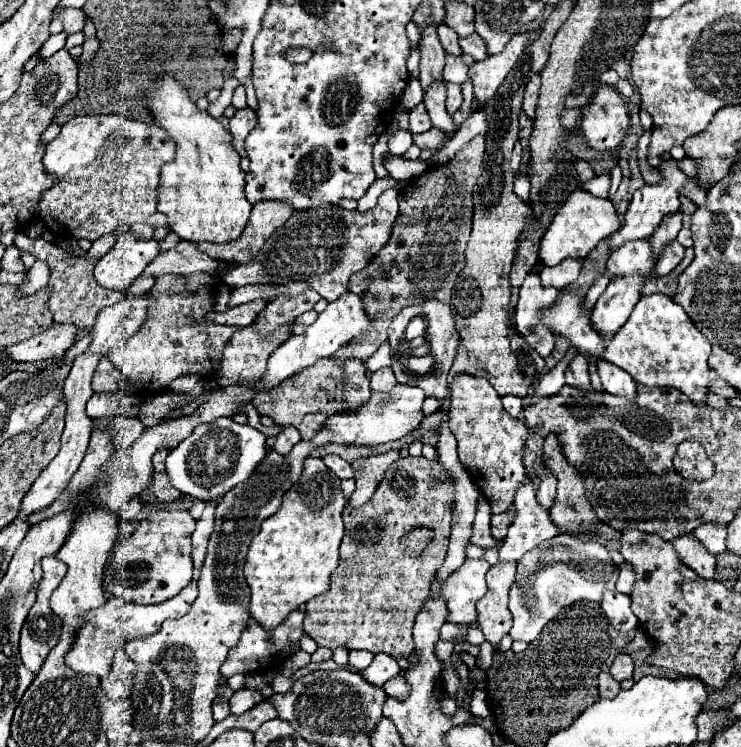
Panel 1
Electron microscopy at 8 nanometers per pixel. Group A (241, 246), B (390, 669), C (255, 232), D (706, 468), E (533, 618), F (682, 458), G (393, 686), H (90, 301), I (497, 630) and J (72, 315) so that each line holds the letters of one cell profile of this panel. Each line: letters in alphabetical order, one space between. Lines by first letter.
A C
B
D F
E
G
H J
I

